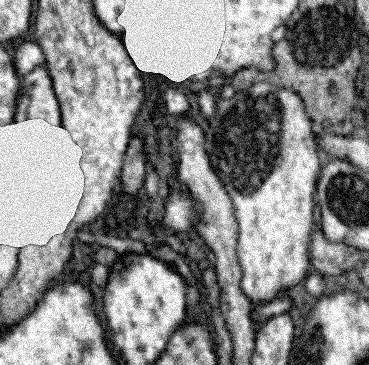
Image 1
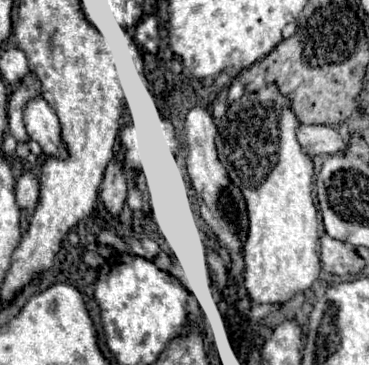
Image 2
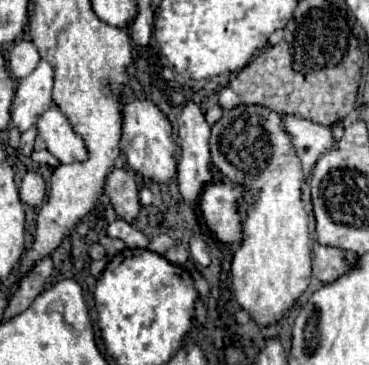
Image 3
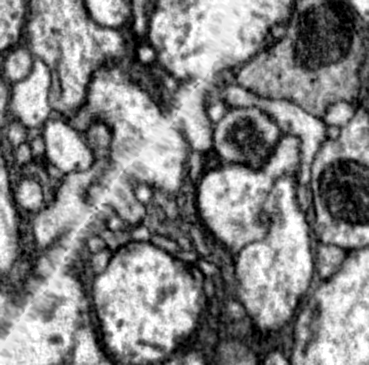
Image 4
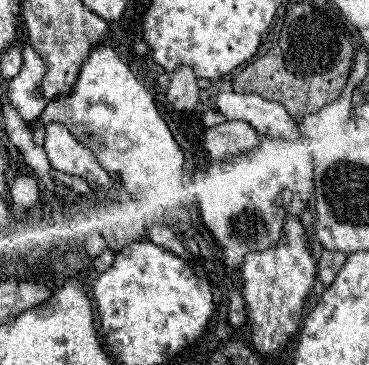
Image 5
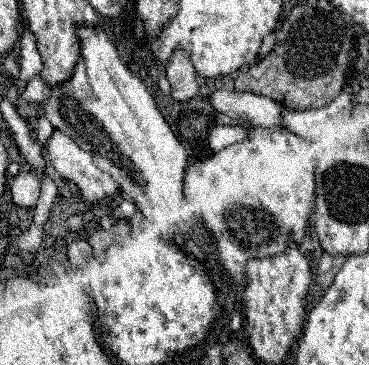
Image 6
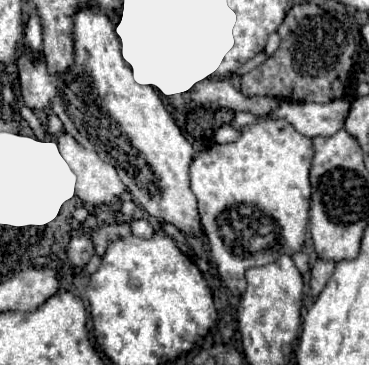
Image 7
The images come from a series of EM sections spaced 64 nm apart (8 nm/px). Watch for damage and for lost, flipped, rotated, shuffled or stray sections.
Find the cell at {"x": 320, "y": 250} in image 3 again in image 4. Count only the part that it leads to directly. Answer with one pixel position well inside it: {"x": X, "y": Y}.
{"x": 330, "y": 258}

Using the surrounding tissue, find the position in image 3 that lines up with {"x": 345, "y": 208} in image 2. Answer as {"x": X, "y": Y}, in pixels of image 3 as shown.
{"x": 342, "y": 209}

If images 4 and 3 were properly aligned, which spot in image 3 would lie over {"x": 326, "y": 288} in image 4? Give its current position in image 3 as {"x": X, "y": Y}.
{"x": 323, "y": 293}

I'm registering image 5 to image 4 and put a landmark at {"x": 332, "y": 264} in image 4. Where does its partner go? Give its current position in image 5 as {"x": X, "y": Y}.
{"x": 336, "y": 267}

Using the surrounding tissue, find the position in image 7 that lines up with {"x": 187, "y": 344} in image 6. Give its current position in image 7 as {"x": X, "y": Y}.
{"x": 181, "y": 346}

